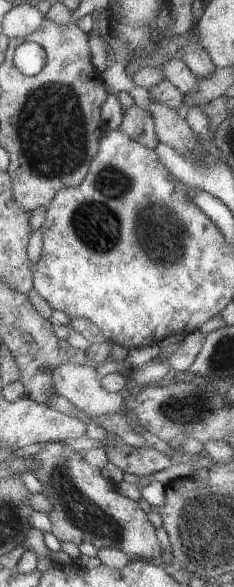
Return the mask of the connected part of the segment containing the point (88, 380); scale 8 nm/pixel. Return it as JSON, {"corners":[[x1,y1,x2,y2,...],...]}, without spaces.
{"corners":[[63,363,51,373,52,385,57,395,63,396,74,408,83,411,91,419,109,413,123,413,128,406,123,405,121,396,101,388,91,363]]}

